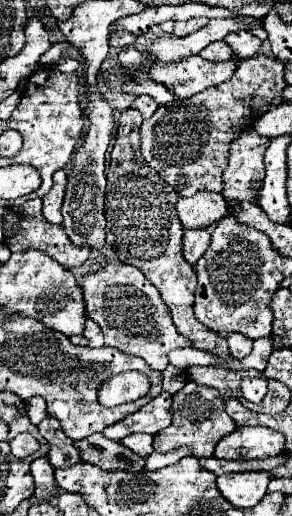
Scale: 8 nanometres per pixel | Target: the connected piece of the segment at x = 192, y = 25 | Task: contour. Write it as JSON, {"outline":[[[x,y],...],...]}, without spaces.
{"outline":[[[195,17],[195,19],[187,19],[187,21],[165,21],[165,23],[159,23],[159,29],[169,33],[169,35],[175,35],[175,37],[185,37],[197,29],[201,29],[205,25],[207,19],[203,17]]]}

